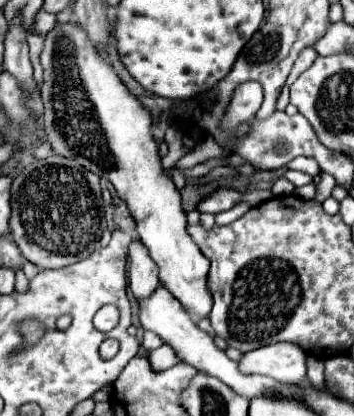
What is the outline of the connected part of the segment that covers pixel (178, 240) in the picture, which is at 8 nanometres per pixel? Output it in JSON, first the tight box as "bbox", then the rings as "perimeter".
{"bbox":[41,23,211,317],"perimeter":[[[55,23],[55,27],[45,37],[45,47],[41,53],[41,65],[45,69],[43,75],[43,123],[47,131],[47,141],[51,143],[53,151],[57,155],[77,159],[87,169],[91,163],[103,171],[103,177],[109,179],[117,191],[117,195],[127,203],[135,223],[137,223],[137,235],[143,241],[143,245],[149,249],[151,259],[159,265],[159,281],[165,289],[169,289],[175,299],[181,301],[181,305],[187,311],[199,313],[201,317],[211,311],[211,295],[207,289],[207,257],[199,251],[197,243],[187,233],[187,213],[183,211],[181,193],[167,175],[167,171],[161,165],[159,157],[159,143],[155,141],[151,133],[151,113],[143,107],[143,103],[121,83],[121,79],[115,75],[113,67],[95,51],[95,43],[87,39],[87,31],[83,31],[77,23]]]}

